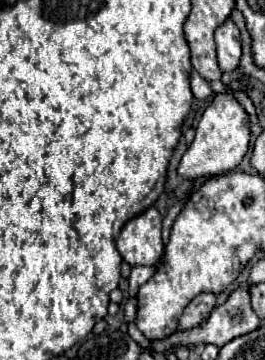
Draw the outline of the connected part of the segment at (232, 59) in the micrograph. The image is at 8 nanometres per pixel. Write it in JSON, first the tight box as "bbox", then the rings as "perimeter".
{"bbox":[215,20,243,72],"perimeter":[[[227,20],[215,30],[215,44],[221,72],[237,70],[243,50],[241,50],[241,32],[233,24],[233,20]]]}

